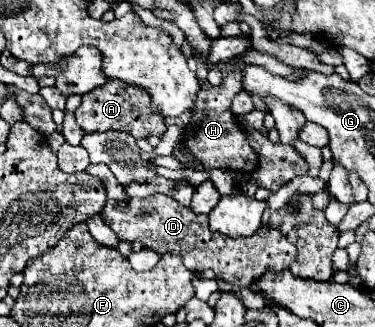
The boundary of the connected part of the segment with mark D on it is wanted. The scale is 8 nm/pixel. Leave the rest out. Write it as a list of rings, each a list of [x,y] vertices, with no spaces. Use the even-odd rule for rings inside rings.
[[[153,194],[147,198],[131,198],[127,206],[107,200],[103,212],[107,226],[125,242],[141,242],[143,248],[157,254],[181,254],[183,264],[191,272],[213,270],[219,278],[243,288],[251,286],[265,272],[283,272],[297,256],[297,248],[275,228],[261,226],[253,236],[227,238],[221,232],[211,232],[209,218],[195,214],[191,208],[181,206],[177,200],[165,194]],[[145,212],[141,218],[139,214]]]

